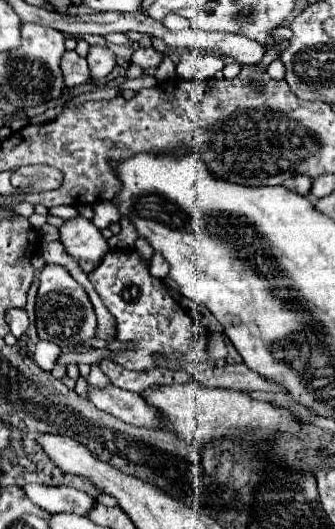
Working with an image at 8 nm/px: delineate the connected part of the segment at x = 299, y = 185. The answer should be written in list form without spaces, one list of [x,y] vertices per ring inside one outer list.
[[[296,177],[296,181],[292,183],[292,181],[288,181],[288,183],[284,183],[288,189],[292,189],[292,191],[296,191],[296,193],[300,193],[300,195],[308,195],[308,191],[310,191],[310,179],[308,177]]]

